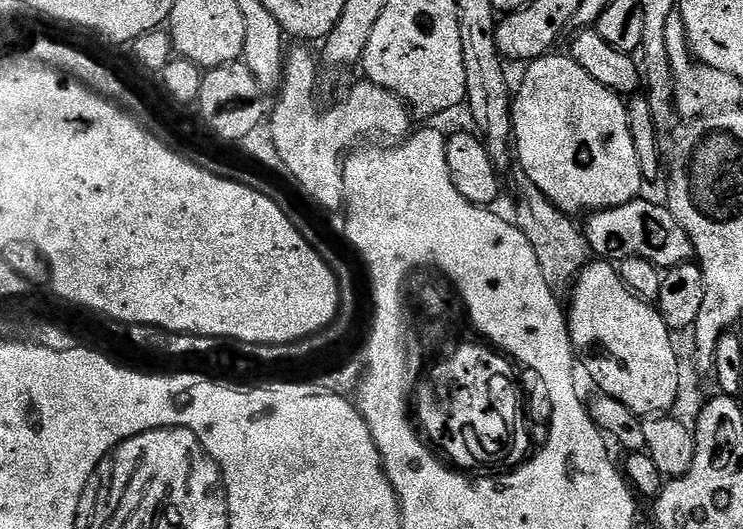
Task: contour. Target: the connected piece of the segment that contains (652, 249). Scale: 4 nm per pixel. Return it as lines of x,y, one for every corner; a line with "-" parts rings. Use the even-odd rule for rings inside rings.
637,198
622,206
604,208
601,212
591,213
588,221
583,221
584,237
599,259
619,262
626,258
646,258
656,268
667,270
687,264
693,259
692,243
678,226
674,214
663,203
655,204
652,200

